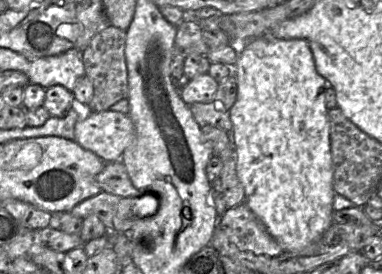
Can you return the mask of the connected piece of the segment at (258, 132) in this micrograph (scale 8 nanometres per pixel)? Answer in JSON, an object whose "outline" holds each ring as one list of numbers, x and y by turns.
{"outline":[[269,35,249,41,240,48,232,73,237,80,237,97,231,107,229,117,232,122,231,139,236,151,236,173,241,182,245,198,244,203,263,223,269,234,280,244,285,252,301,250,316,241,333,223,333,164,330,150,330,125,328,108,325,103,325,92,330,88,329,82,315,68,314,58,305,39,276,39]]}

